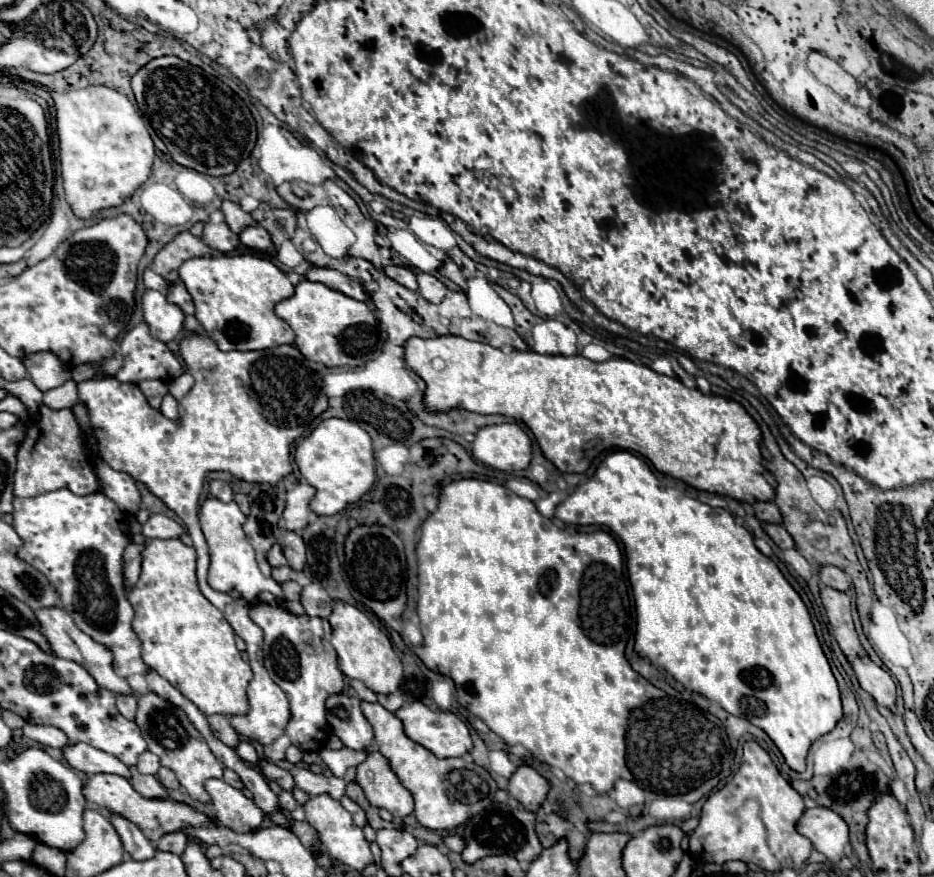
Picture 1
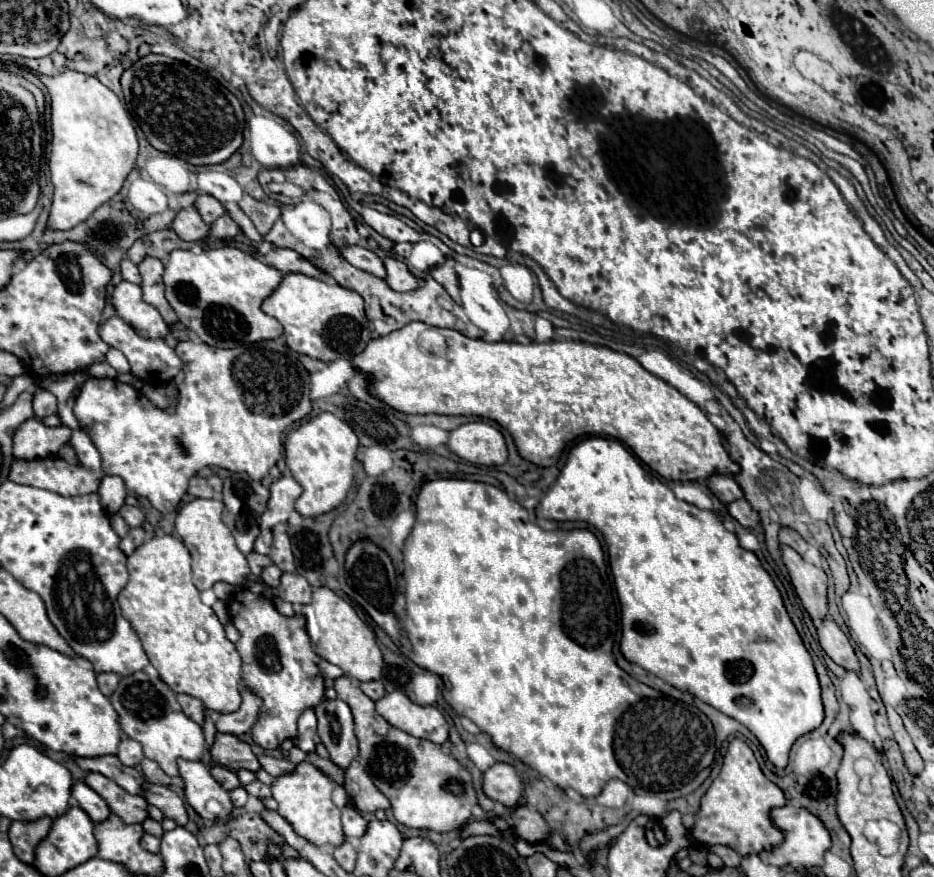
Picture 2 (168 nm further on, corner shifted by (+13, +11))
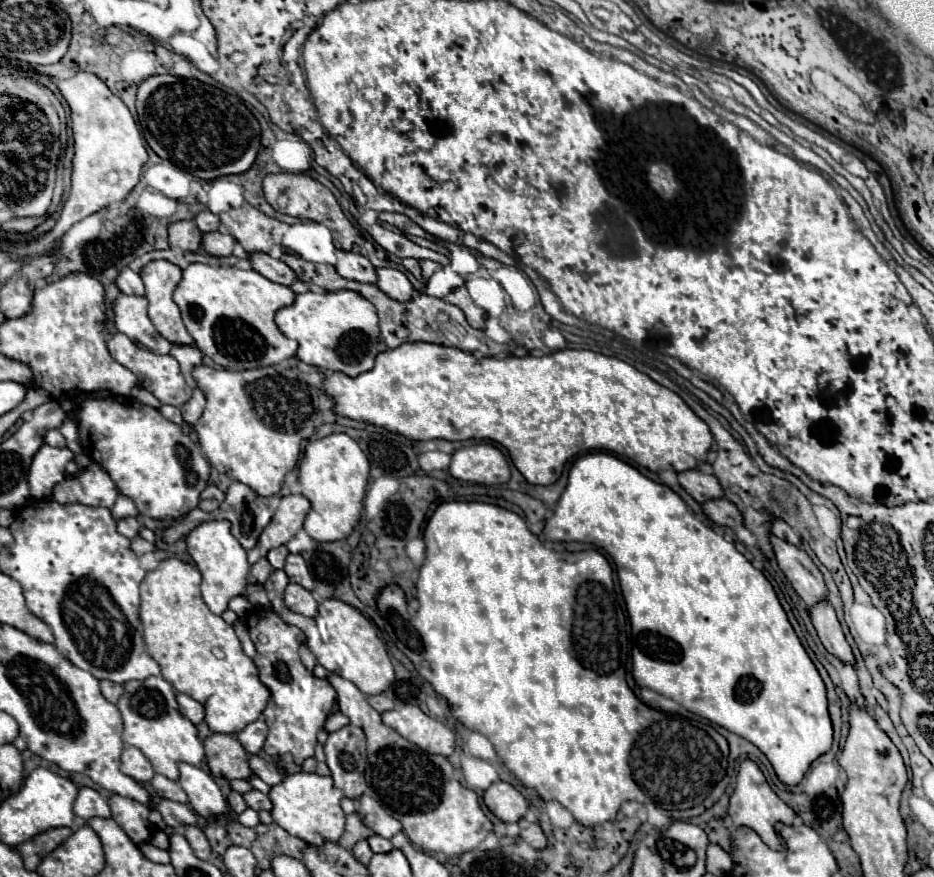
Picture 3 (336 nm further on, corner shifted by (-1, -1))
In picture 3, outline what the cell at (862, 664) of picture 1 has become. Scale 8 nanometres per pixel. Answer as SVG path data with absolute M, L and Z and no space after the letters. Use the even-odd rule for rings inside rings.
M828 600L816 602L814 606L810 606L810 618L812 618L812 624L814 624L824 648L830 654L834 654L838 660L854 664L854 654L844 638L844 632L840 628L840 622L834 614L832 604Z

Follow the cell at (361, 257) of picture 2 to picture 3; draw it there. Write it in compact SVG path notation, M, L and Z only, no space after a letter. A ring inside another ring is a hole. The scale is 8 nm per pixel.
M338 250L338 262L336 262L334 268L338 270L338 274L342 278L356 280L356 282L368 282L368 284L376 282L376 270L374 270L374 266L370 264L368 258L364 258L358 252Z

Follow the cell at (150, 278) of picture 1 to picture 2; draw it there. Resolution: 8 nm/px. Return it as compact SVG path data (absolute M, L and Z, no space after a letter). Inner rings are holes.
M124 258L122 264L120 264L120 268L122 268L122 278L124 280L140 284L140 272L138 272L138 266L134 262L130 262L128 258Z

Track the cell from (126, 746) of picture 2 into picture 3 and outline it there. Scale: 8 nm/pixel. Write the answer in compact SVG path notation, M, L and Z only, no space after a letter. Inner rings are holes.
M124 746L122 754L120 754L120 770L140 784L150 782L150 778L154 776L154 770L152 770L148 758L134 746Z

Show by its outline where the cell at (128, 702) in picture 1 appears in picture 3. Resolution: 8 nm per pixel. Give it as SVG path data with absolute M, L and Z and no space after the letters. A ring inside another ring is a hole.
M102 680L102 682L100 682L100 690L102 690L104 698L106 698L108 702L112 702L112 704L116 704L118 698L122 696L122 692L124 692L124 688L122 688L120 684L110 682L110 680Z

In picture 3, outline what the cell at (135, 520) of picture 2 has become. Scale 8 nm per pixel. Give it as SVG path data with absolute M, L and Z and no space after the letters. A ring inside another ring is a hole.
M122 518L122 520L118 520L118 532L120 532L122 536L130 538L130 540L138 536L140 528L142 528L142 526L138 524L136 518Z

